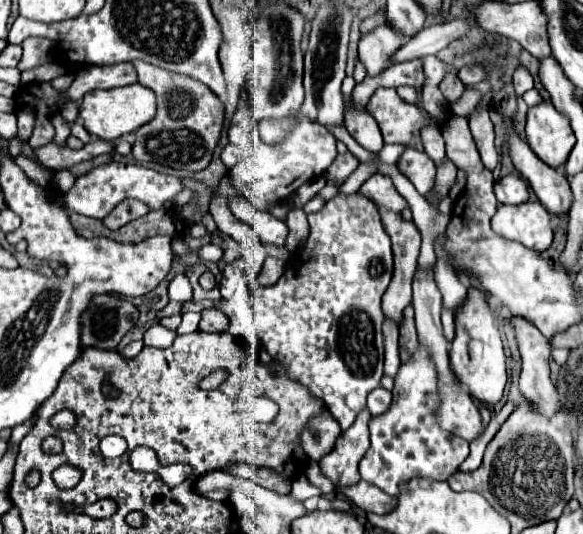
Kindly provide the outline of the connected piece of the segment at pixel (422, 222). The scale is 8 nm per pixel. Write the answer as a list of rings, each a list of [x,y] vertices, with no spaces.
[[[412,194],[406,196],[406,202],[412,210],[412,220],[418,226],[422,234],[422,246],[420,246],[420,256],[418,256],[418,266],[422,270],[428,270],[436,262],[436,252],[434,252],[434,242],[436,238],[446,232],[446,226],[450,222],[450,214],[444,214],[430,206],[424,196]]]

